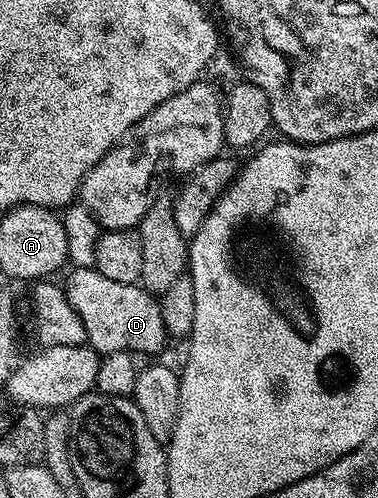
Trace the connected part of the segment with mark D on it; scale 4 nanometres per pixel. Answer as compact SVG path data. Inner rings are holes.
M89 267L74 268L64 281L64 289L72 308L84 320L86 342L105 356L125 350L135 356L158 354L168 343L162 303L142 285L108 280L99 270Z

